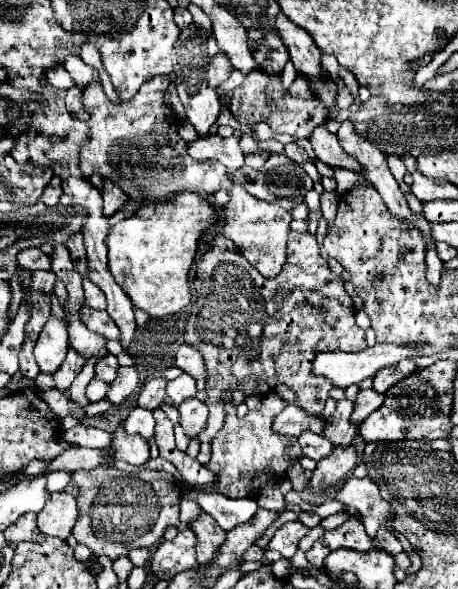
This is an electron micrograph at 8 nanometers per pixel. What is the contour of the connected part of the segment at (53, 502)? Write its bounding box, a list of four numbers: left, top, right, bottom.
[38,491,78,539]

